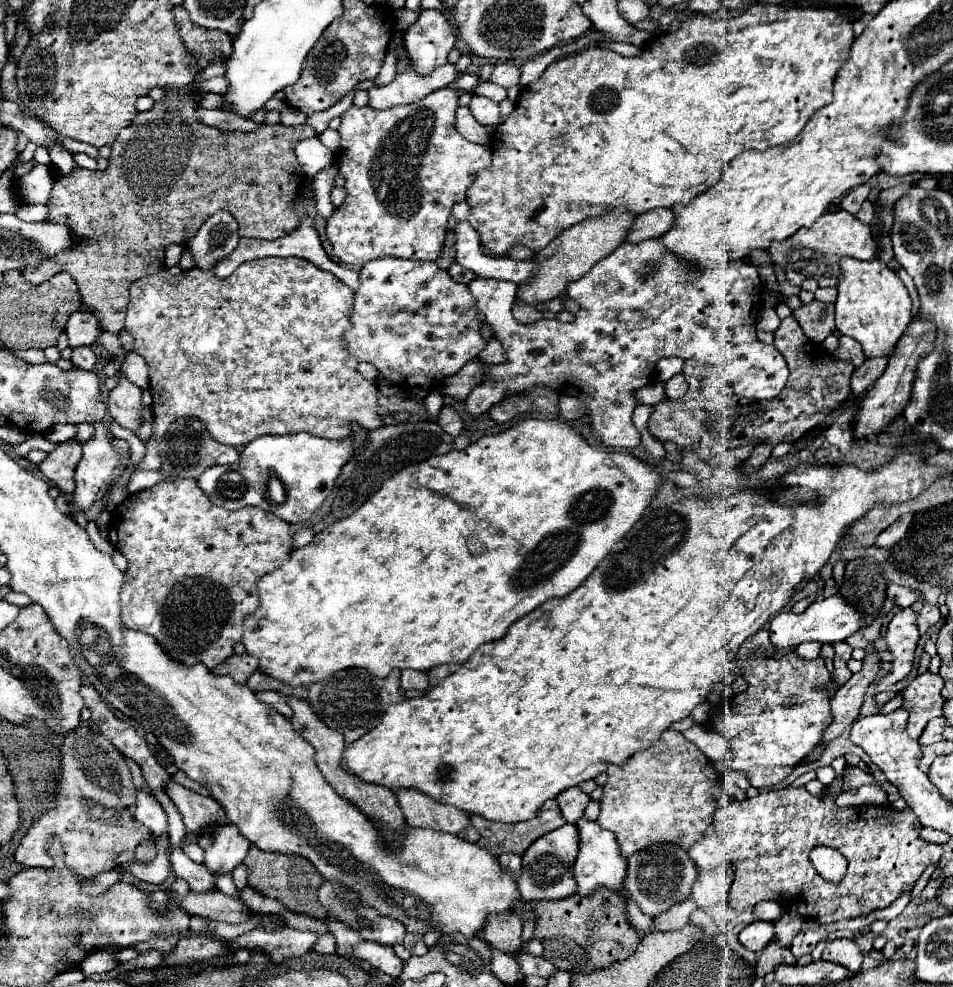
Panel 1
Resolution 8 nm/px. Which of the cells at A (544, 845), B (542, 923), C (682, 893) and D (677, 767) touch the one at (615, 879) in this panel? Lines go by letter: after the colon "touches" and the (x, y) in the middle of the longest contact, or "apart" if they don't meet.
A: touches (576, 857)
B: touches (596, 888)
C: touches (625, 871)
D: touches (614, 837)

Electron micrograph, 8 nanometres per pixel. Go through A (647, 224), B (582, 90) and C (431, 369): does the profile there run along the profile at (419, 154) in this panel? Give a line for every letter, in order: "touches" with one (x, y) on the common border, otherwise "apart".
A: apart
B: touches (480, 170)
C: touches (399, 258)

